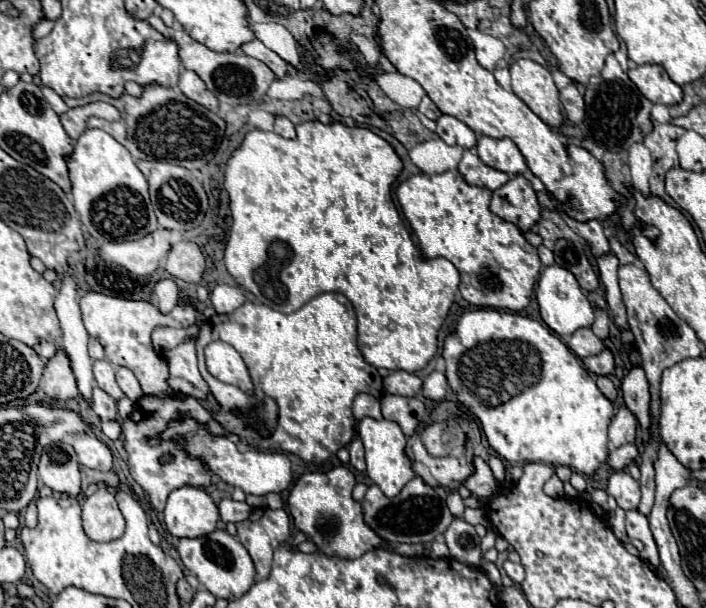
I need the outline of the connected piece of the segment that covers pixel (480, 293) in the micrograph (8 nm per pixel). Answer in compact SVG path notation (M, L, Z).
M445 171L445 173L417 173L399 183L395 189L395 195L399 199L401 211L405 219L409 221L409 227L413 235L417 237L417 247L425 259L433 257L445 257L449 259L457 271L461 273L459 291L465 301L469 301L475 307L493 307L493 309L509 309L509 311L521 311L529 305L533 295L535 277L541 271L541 261L537 257L537 249L527 243L523 233L503 219L499 219L489 209L491 191L483 187L471 187L459 179L459 171Z

